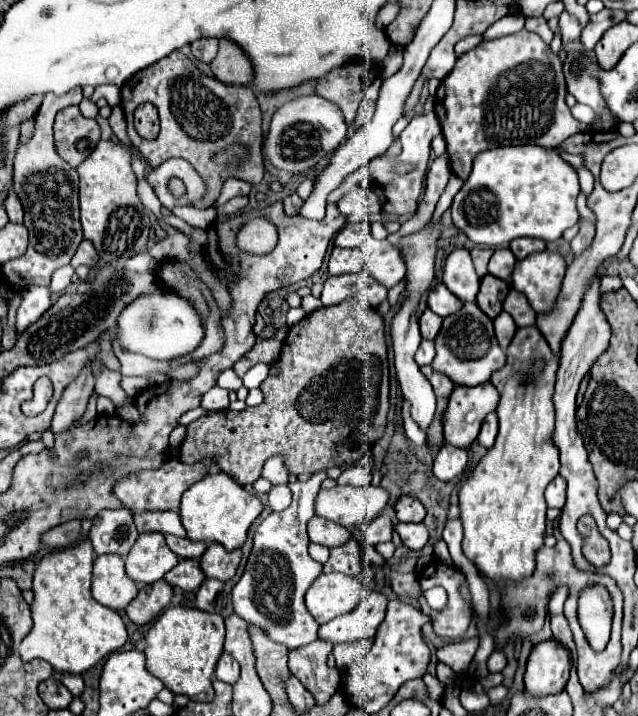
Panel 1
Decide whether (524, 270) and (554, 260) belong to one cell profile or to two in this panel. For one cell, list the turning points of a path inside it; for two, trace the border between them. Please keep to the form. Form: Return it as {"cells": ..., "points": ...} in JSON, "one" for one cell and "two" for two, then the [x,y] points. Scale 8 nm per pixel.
{"cells":"one","points":[[542,264]]}

